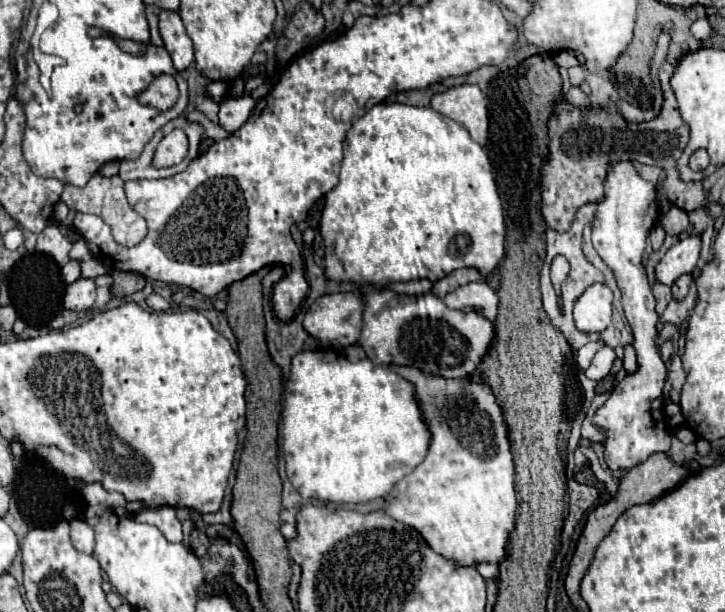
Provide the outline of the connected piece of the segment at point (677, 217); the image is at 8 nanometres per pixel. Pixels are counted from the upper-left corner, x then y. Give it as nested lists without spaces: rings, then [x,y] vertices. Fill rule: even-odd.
[[[670,207],[670,211],[662,215],[660,225],[666,231],[666,235],[680,235],[680,233],[684,233],[688,229],[690,221],[688,221],[688,215],[682,209]]]

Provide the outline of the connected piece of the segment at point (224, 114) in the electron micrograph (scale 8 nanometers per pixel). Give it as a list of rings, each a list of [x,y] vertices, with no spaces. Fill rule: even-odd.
[[[240,97],[240,99],[226,99],[220,103],[220,111],[218,111],[218,119],[220,119],[220,127],[224,127],[226,131],[236,131],[240,129],[246,119],[250,117],[250,111],[254,109],[254,99],[252,97]]]

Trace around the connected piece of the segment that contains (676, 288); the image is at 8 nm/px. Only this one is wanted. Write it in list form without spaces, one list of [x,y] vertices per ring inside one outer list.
[[[682,275],[682,279],[678,279],[678,283],[672,285],[672,299],[676,299],[676,301],[684,299],[690,283],[692,283],[692,275]]]

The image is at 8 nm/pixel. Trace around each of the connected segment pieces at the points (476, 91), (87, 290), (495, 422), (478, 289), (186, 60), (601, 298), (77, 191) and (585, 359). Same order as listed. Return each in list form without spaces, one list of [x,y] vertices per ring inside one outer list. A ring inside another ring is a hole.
[[[458,85],[444,93],[432,97],[430,107],[444,117],[454,119],[462,127],[468,129],[470,137],[478,145],[486,145],[488,141],[488,107],[486,97],[476,85]]]
[[[80,277],[68,285],[64,307],[72,309],[72,311],[84,311],[84,309],[90,309],[94,305],[94,299],[96,299],[94,279]]]
[[[390,365],[390,369],[414,385],[414,399],[422,411],[424,423],[428,425],[430,445],[426,459],[412,473],[402,477],[384,497],[384,513],[416,529],[434,551],[448,559],[466,567],[474,567],[476,561],[498,565],[498,561],[508,555],[508,537],[514,529],[518,501],[514,491],[514,461],[508,441],[508,425],[504,421],[502,407],[496,403],[492,387],[472,381],[470,375],[446,379],[416,367]]]
[[[474,281],[474,283],[466,283],[466,285],[458,287],[458,291],[452,291],[450,295],[446,295],[444,303],[450,309],[476,311],[490,321],[494,321],[496,309],[498,309],[498,297],[486,285],[486,281]]]
[[[166,9],[160,11],[158,19],[160,19],[158,27],[160,27],[160,37],[164,41],[164,47],[170,53],[174,67],[178,71],[184,71],[194,61],[192,41],[184,29],[184,23],[176,11],[166,11]]]
[[[604,283],[590,285],[574,303],[574,325],[584,333],[602,333],[612,319],[612,291]]]
[[[96,173],[84,187],[76,187],[76,185],[64,185],[64,193],[60,197],[70,209],[80,211],[80,213],[94,213],[98,217],[102,217],[112,229],[114,229],[114,239],[120,245],[132,247],[136,243],[140,243],[146,233],[148,233],[148,225],[146,221],[128,205],[126,195],[124,195],[124,181],[118,175],[112,177],[104,177],[100,173]]]
[[[592,341],[592,343],[586,343],[584,347],[578,349],[578,355],[576,355],[576,363],[582,367],[582,369],[588,369],[592,357],[596,355],[596,351],[602,347],[602,341]]]

